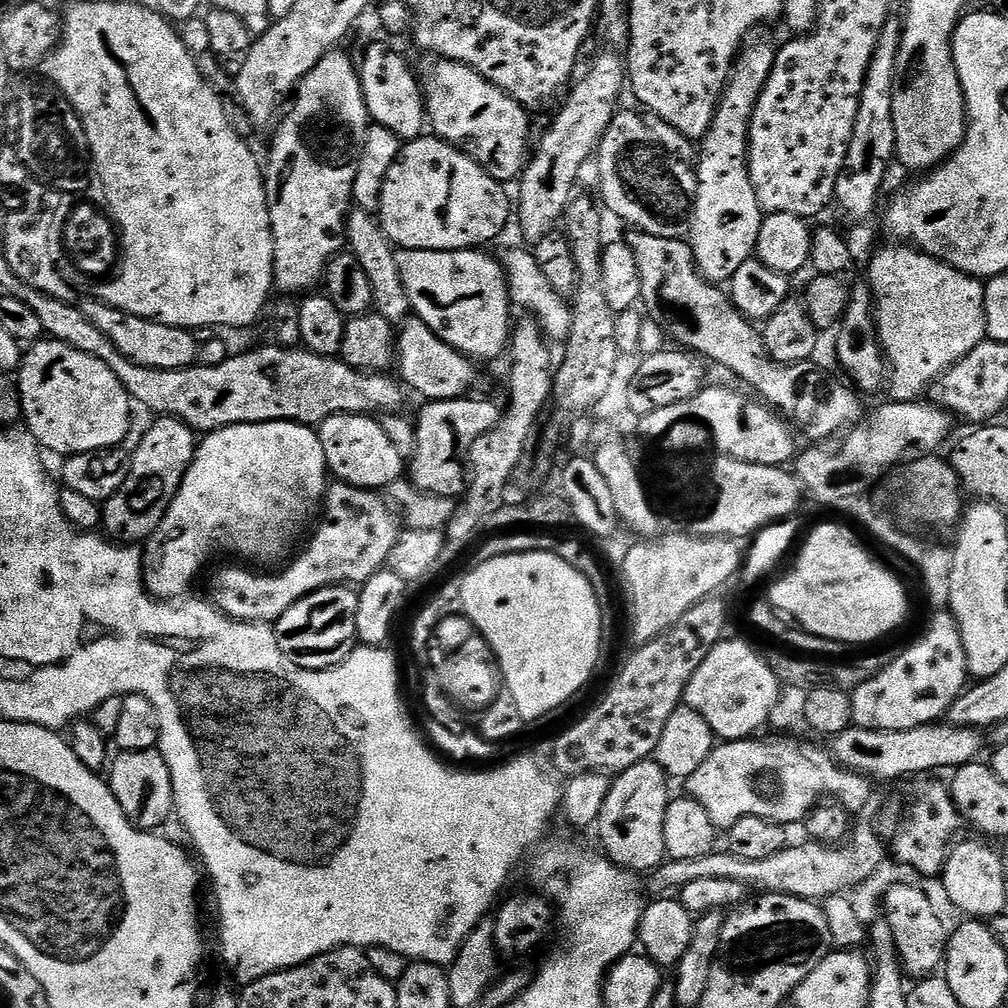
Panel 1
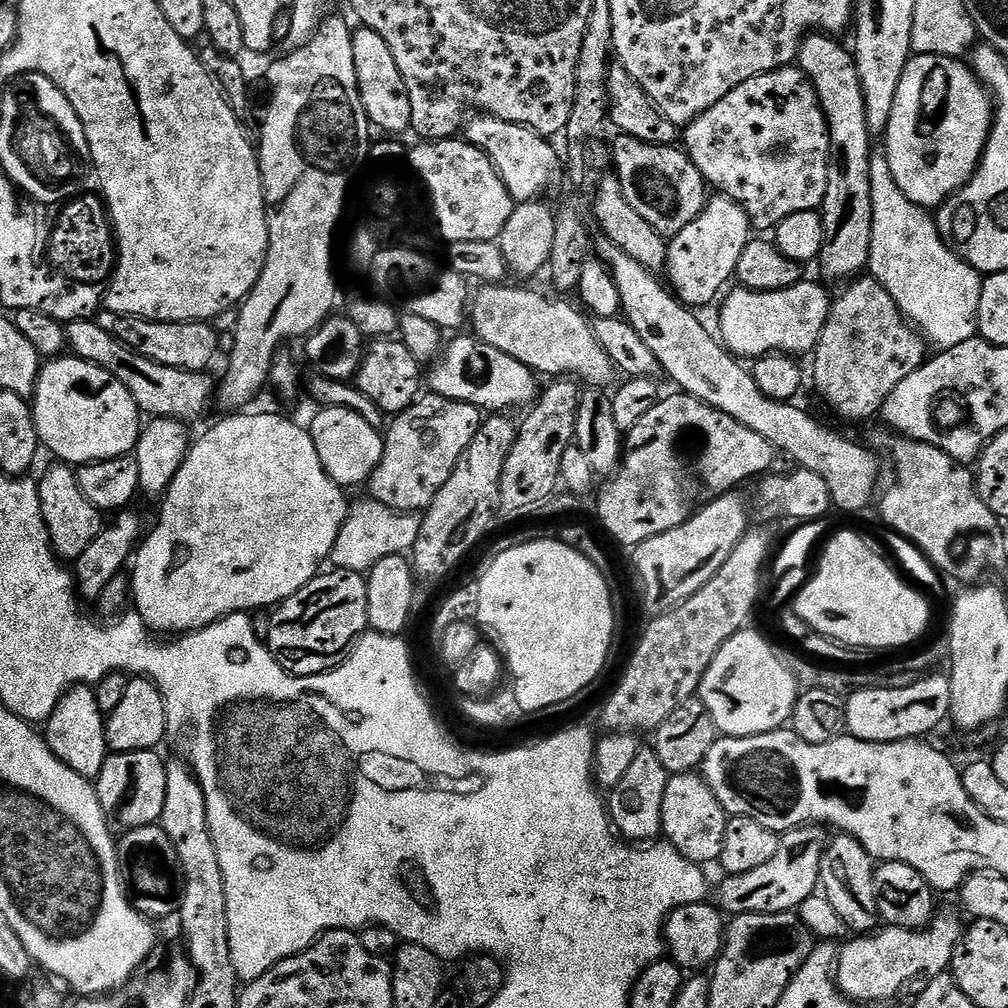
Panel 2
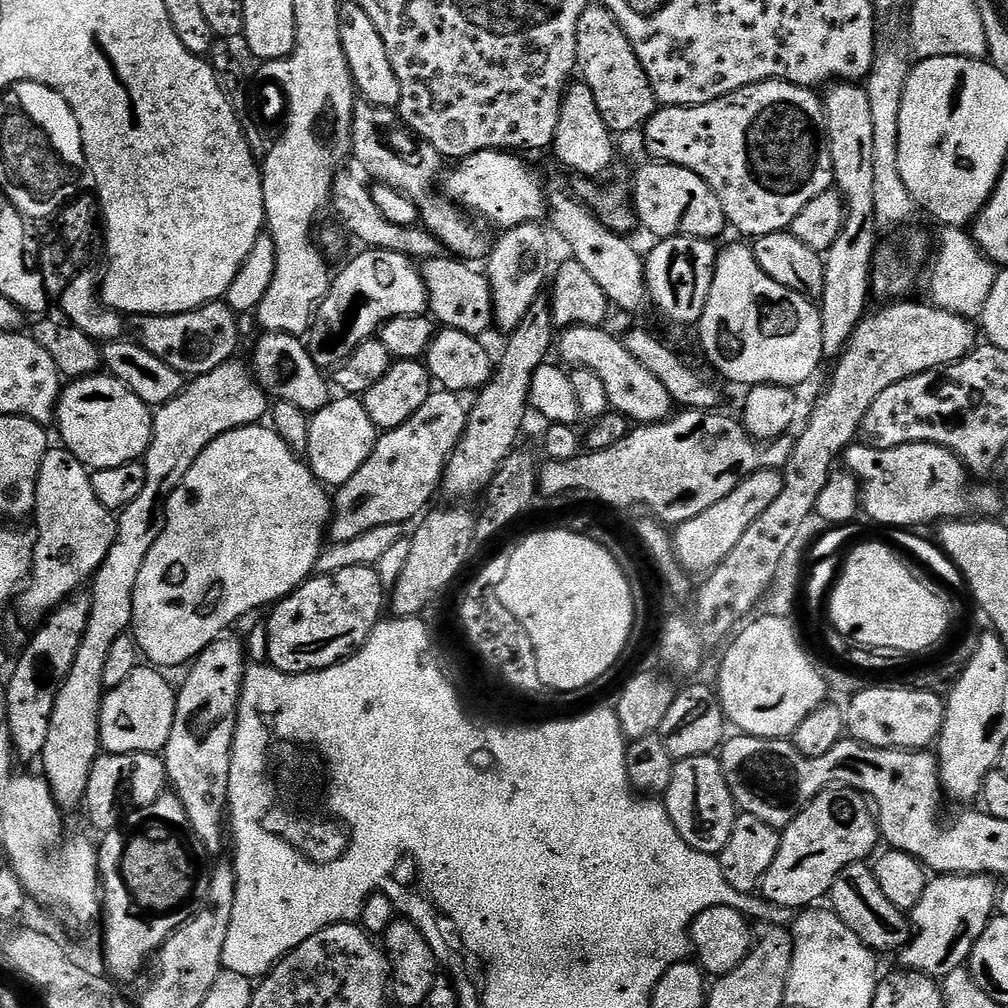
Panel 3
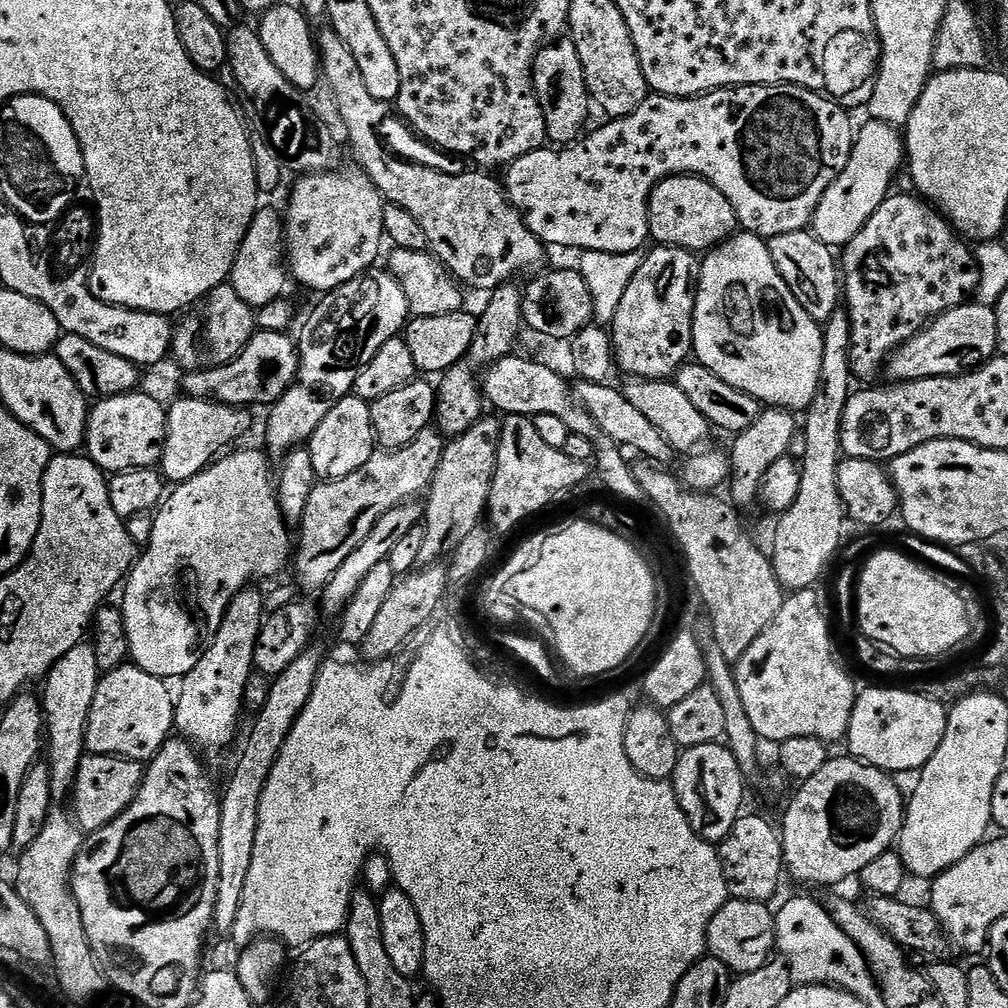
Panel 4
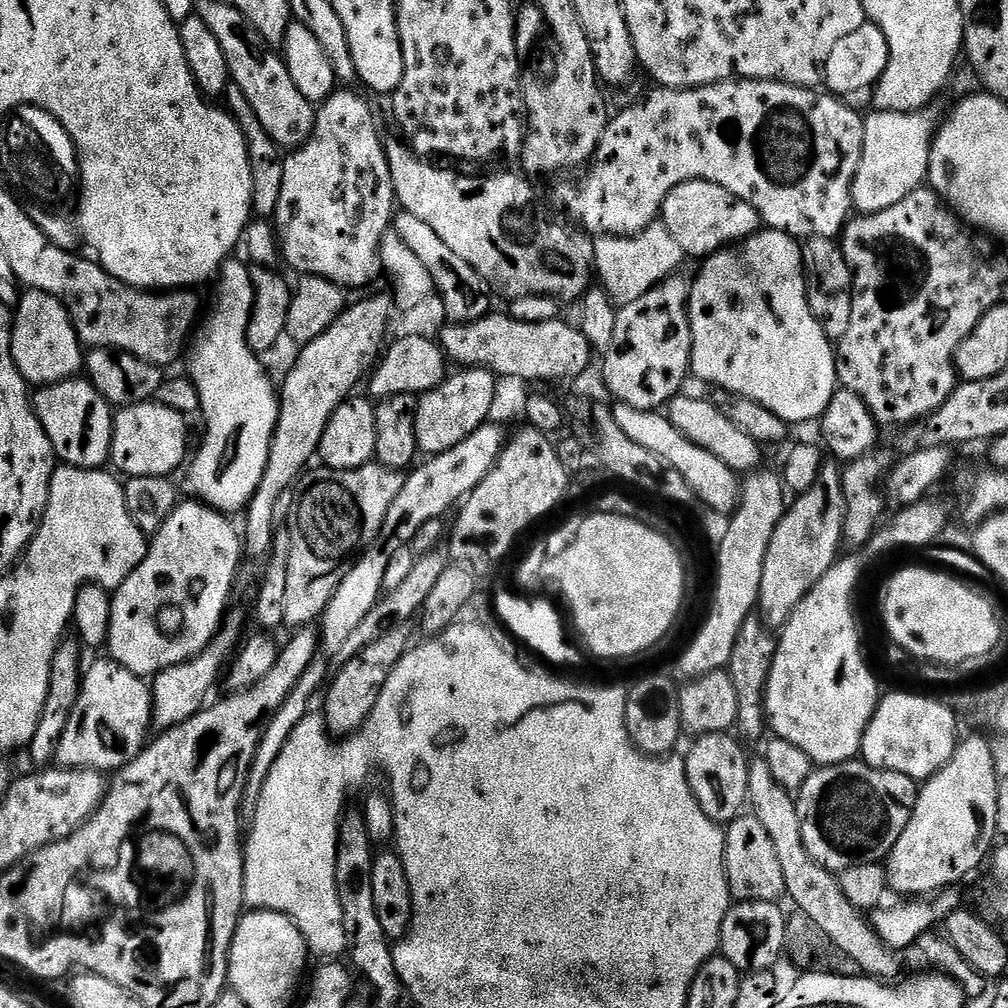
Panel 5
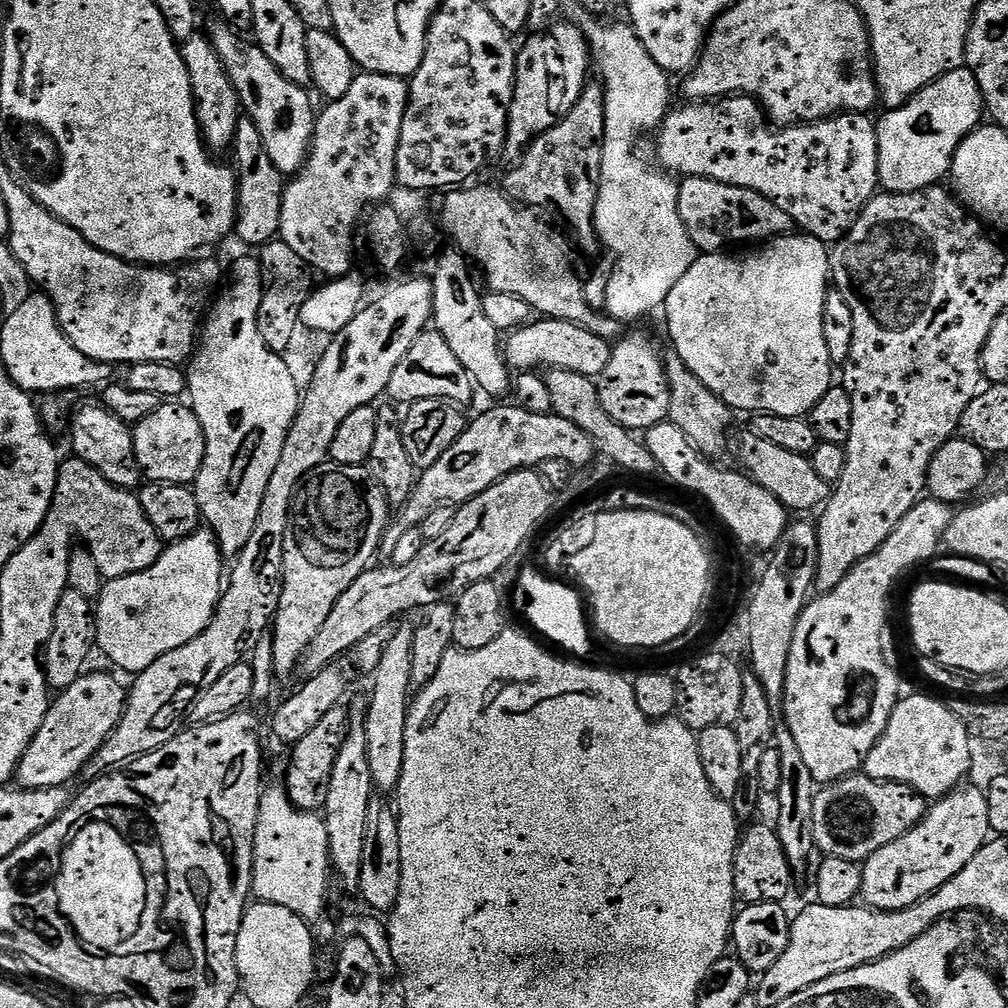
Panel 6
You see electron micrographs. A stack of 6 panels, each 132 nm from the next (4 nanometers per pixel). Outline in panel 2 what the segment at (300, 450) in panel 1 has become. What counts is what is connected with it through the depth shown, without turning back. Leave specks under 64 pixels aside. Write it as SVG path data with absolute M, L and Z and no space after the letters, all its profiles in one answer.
M268 412L261 416L244 415L248 414L232 414L224 418L228 420L218 421L197 444L195 441L189 447L178 474L174 474L162 497L164 505L160 508L160 517L157 518L152 533L143 537L134 553L134 563L130 568L130 596L134 601L135 611L139 612L153 633L187 634L210 626L215 620L229 616L232 612L252 614L255 613L255 608L275 609L286 598L298 594L298 590L302 590L302 586L309 584L321 571L320 563L323 560L325 563L331 557L338 530L342 530L342 522L348 517L350 500L344 497L347 496L345 489L335 484L324 472L322 458L318 458L318 450L314 450L312 433L307 427L299 428L294 421L287 420L284 416L271 416Z

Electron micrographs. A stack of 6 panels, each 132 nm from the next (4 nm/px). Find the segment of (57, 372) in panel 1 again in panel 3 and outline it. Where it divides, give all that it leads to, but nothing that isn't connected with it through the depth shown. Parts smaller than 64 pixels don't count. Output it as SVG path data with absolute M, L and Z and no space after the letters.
M111 374L84 376L81 380L72 380L69 385L69 388L67 385L61 391L60 403L56 407L55 423L60 424L63 447L74 453L90 470L122 466L131 460L140 460L152 441L153 409Z

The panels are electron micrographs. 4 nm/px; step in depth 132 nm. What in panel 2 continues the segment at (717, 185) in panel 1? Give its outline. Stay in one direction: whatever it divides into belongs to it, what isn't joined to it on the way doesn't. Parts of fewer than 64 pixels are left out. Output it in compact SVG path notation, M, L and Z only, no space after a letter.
M713 195L705 204L702 214L677 236L671 237L668 245L666 280L676 299L681 304L700 310L703 304L710 303L716 295L719 297L720 287L735 277L738 258L742 258L742 250L749 239L750 225L742 206L738 206L729 196Z

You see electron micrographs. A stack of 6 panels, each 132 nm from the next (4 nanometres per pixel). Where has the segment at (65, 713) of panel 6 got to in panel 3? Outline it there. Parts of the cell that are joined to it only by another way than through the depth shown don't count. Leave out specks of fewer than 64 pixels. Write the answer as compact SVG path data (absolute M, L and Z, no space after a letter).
M141 666L122 682L122 686L105 691L100 707L100 746L105 753L163 753L170 730L174 730L177 694L174 684L164 676L167 675L155 667Z

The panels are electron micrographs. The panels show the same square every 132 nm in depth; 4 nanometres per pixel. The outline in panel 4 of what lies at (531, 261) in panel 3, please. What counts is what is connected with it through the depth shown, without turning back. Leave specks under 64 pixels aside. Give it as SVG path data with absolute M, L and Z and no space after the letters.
M512 282L501 284L489 295L492 297L489 298L484 313L479 313L476 336L472 339L467 356L439 377L434 424L445 437L461 436L466 430L470 430L470 426L474 426L474 422L481 420L486 412L486 401L482 391L482 380L478 373L491 368L502 358L513 355L517 351L516 343L520 340L520 328L525 327L522 312L524 293L514 285L515 283Z

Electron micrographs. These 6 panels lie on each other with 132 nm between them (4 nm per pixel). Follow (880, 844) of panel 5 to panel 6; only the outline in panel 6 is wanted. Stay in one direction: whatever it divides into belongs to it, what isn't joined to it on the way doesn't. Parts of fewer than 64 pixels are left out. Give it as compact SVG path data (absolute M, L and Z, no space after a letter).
M863 774L845 776L833 784L823 785L814 798L814 842L824 856L846 858L863 862L870 859L882 846L890 846L902 838L910 829L915 828L924 818L930 807L929 801L920 792L898 782L875 780Z

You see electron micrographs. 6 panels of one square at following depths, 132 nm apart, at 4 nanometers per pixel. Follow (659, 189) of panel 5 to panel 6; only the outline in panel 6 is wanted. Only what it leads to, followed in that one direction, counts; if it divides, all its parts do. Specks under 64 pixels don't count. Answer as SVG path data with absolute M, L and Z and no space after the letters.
M733 94L715 102L688 102L685 105L685 108L673 107L669 111L655 137L655 159L677 177L709 176L723 184L754 190L770 198L778 210L786 210L801 233L818 238L829 246L844 236L860 216L860 211L877 195L880 188L878 134L876 120L871 115L845 112L826 120L773 130L763 128L766 113L751 96Z

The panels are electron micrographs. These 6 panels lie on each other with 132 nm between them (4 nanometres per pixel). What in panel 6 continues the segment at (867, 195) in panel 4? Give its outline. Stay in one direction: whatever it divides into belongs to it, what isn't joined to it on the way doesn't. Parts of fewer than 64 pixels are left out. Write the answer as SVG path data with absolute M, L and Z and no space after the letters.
M962 67L942 74L930 86L922 89L917 96L911 96L900 108L893 108L883 113L884 117L876 120L876 133L878 134L878 174L880 175L880 188L885 193L893 192L921 192L923 188L939 185L940 180L949 175L952 170L952 159L958 146L971 132L981 127L985 119L986 109L984 95L978 86L976 76L969 68Z

